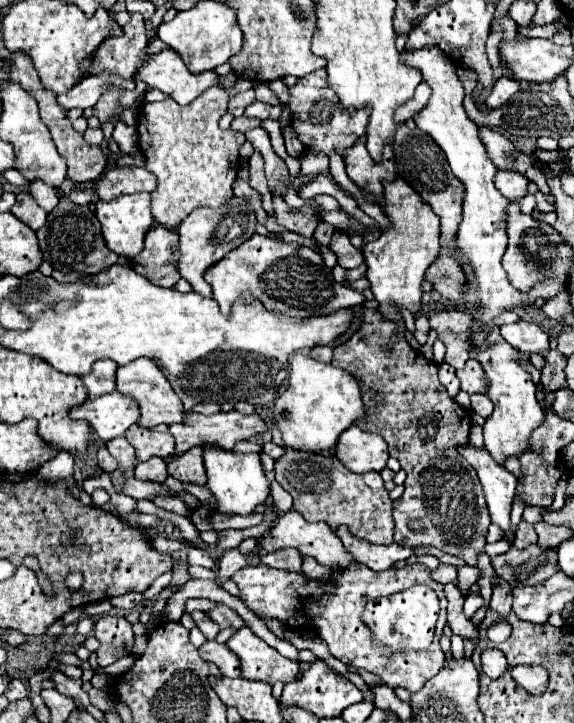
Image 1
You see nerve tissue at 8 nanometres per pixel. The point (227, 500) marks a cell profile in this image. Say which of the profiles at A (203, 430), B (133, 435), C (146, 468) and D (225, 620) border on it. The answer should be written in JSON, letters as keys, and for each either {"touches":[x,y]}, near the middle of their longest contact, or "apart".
{"A":{"touches":[218,446]},"B":"apart","C":"apart","D":"apart"}

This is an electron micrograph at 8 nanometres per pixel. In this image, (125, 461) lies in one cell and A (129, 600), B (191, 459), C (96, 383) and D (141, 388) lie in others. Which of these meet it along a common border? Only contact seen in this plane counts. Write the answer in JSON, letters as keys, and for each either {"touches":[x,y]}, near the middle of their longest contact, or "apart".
{"A":"apart","B":"apart","C":"apart","D":"apart"}

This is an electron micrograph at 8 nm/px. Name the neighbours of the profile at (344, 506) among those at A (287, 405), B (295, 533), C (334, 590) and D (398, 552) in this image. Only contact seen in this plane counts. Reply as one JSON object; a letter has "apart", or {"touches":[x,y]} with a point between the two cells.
{"A":{"touches":[303,450]},"B":{"touches":[313,521]},"C":"apart","D":{"touches":[362,537]}}

